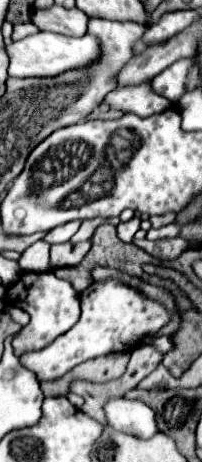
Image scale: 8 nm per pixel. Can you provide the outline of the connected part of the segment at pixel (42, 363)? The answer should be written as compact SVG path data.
M97 281L81 293L81 319L77 321L77 325L57 337L45 349L23 355L21 365L31 369L40 382L54 380L87 359L109 355L115 351L131 351L141 337L155 333L169 319L171 315L165 307L145 299L141 293L123 285L121 281Z

